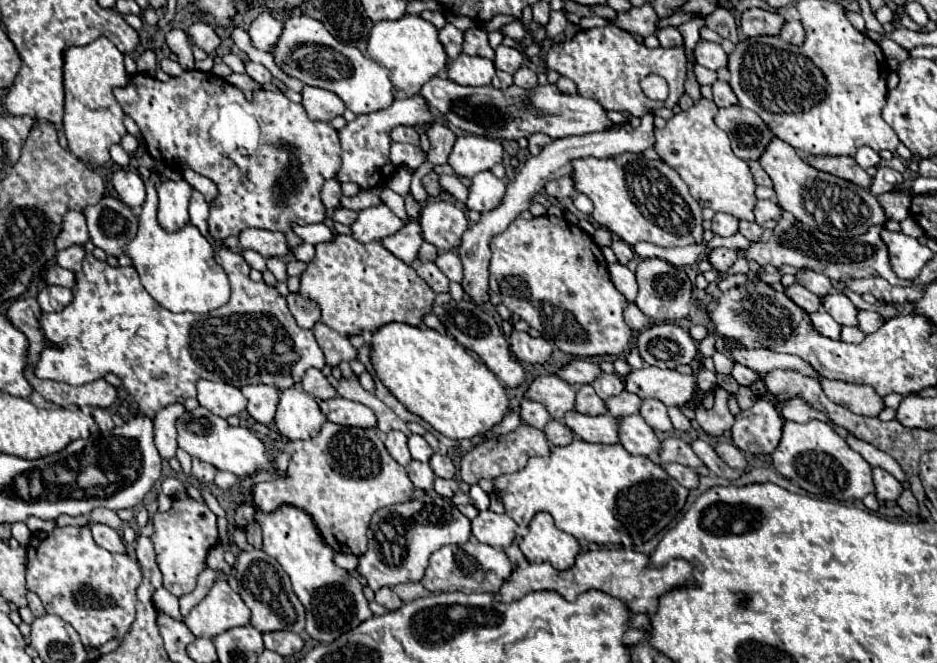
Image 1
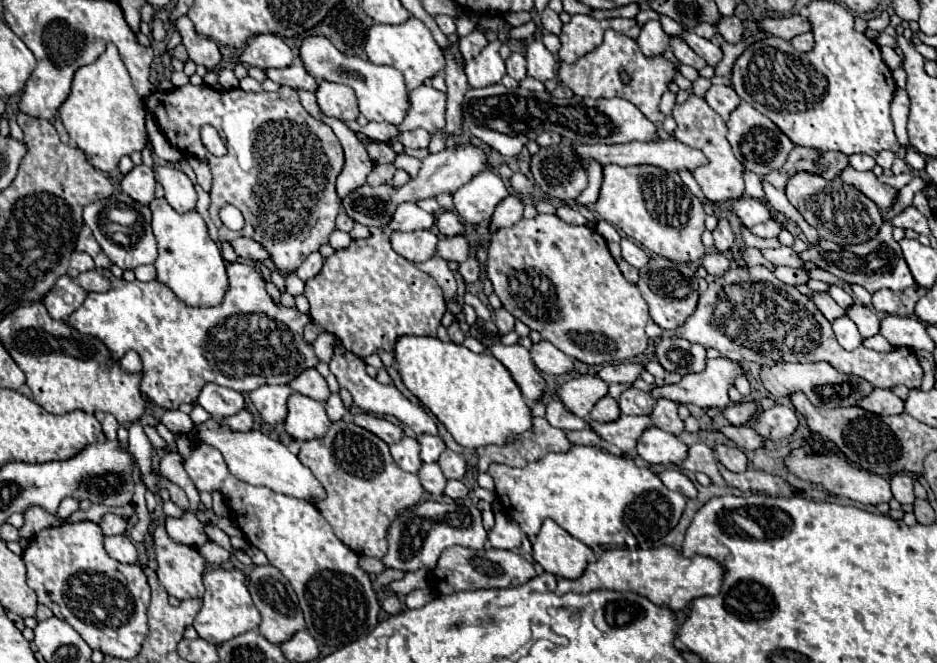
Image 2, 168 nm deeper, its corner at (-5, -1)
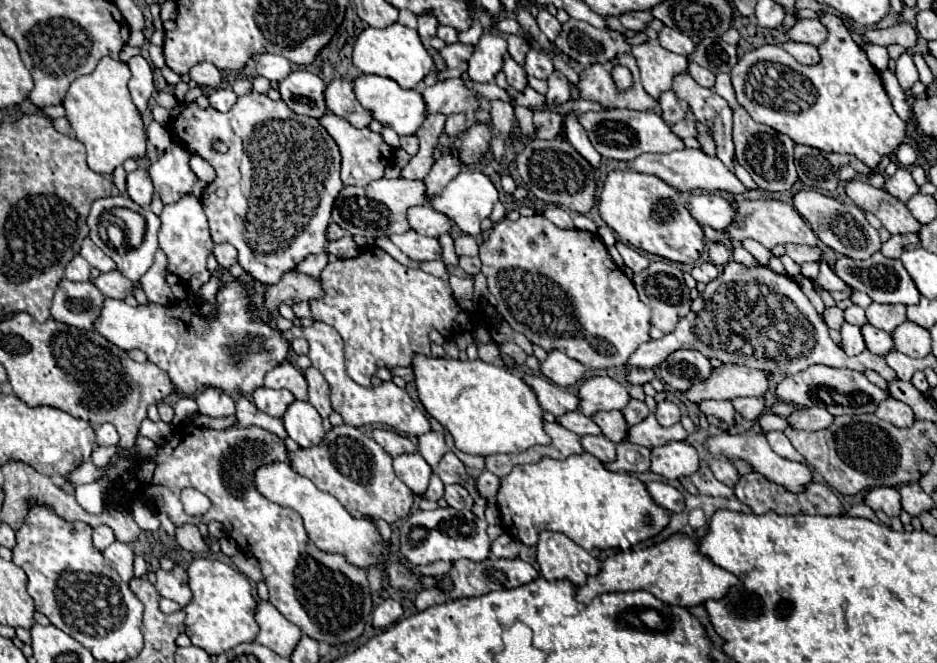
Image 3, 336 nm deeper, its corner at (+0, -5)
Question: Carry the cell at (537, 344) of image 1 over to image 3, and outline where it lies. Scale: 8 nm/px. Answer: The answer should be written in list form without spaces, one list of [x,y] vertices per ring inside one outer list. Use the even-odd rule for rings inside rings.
[[[552,350],[552,352],[548,354],[548,358],[546,358],[544,362],[540,362],[540,366],[542,366],[540,372],[542,372],[548,380],[552,380],[554,384],[564,386],[564,388],[576,384],[578,380],[582,380],[582,376],[584,376],[584,372],[586,372],[586,366],[584,366],[584,364],[580,364],[578,360],[566,356],[566,354],[560,352],[560,350]]]

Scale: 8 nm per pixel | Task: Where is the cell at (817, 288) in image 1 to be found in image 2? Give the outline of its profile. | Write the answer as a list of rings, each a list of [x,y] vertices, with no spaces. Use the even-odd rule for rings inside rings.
[[[831,286],[831,288],[829,288],[829,296],[831,296],[831,298],[833,298],[841,308],[849,308],[849,306],[853,304],[851,294],[849,294],[847,290],[839,288],[839,286]]]

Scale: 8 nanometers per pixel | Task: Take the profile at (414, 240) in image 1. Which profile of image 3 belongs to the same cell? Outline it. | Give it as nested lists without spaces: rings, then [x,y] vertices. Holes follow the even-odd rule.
[[[410,230],[406,234],[392,234],[390,240],[410,258],[410,260],[438,260],[442,256],[440,242],[430,236],[420,236],[418,232]]]

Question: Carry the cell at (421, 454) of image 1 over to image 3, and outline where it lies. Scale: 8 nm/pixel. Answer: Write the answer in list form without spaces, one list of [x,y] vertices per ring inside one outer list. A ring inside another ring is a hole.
[[[428,432],[428,434],[422,434],[418,438],[418,452],[422,454],[422,458],[432,466],[436,468],[440,458],[446,454],[446,440],[444,440],[444,434],[438,434],[438,432]]]

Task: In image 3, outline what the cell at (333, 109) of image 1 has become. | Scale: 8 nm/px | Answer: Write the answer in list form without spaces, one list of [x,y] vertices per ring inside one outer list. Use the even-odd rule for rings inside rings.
[[[334,80],[328,84],[326,92],[326,106],[332,114],[346,118],[352,126],[364,128],[372,122],[372,112],[368,112],[354,96],[352,82],[348,80]],[[360,104],[360,106],[358,106]]]

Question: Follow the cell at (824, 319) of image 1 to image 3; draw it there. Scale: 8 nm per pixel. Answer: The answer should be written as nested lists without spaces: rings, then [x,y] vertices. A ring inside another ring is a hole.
[[[844,324],[842,326],[842,340],[844,340],[844,352],[848,356],[858,356],[860,352],[866,350],[866,344],[864,344],[864,338],[862,338],[862,332],[858,326]]]

